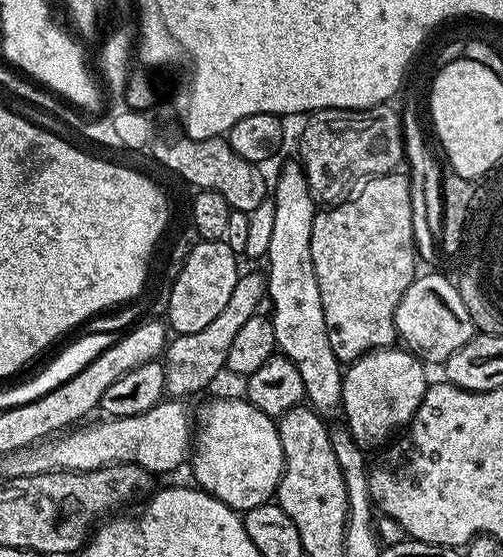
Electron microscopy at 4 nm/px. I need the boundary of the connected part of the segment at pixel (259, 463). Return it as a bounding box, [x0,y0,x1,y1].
[191,397,285,512]

